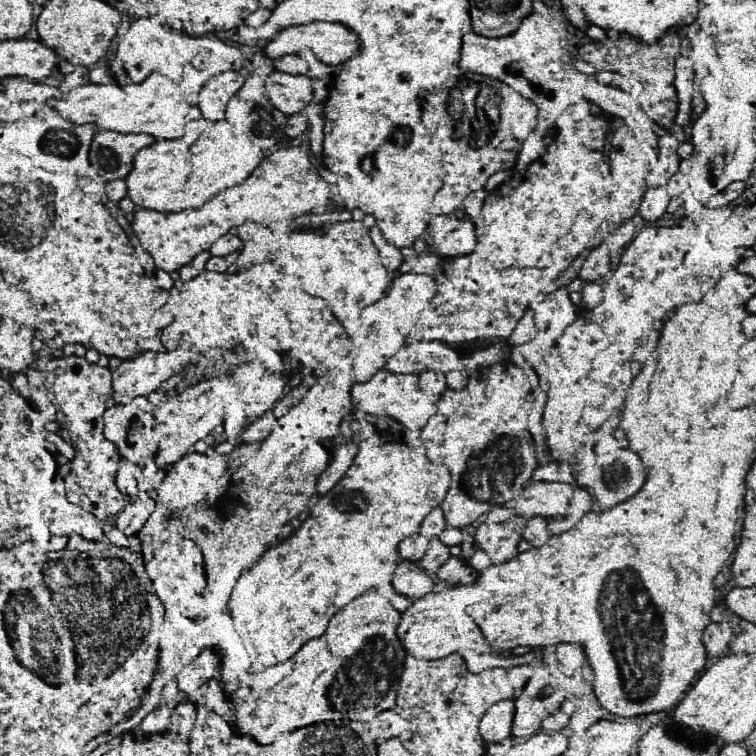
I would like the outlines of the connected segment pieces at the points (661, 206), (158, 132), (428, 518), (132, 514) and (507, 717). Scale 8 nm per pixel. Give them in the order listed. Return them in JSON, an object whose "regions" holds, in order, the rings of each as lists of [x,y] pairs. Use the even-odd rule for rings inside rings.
{"regions":[[[[648,186],[638,212],[646,220],[656,220],[666,212],[668,202],[670,202],[670,194],[666,186]]],[[[152,74],[142,84],[84,84],[72,88],[66,96],[48,102],[66,120],[74,124],[94,122],[100,128],[118,132],[146,132],[156,140],[182,138],[186,122],[186,100],[178,84],[160,74]]],[[[432,508],[432,510],[430,510],[426,516],[424,516],[424,520],[422,520],[422,524],[420,524],[418,532],[420,532],[422,536],[430,538],[430,536],[440,534],[444,528],[446,528],[446,522],[444,522],[442,512],[440,512],[438,508]]],[[[132,502],[128,504],[118,516],[116,516],[116,526],[128,536],[134,538],[138,536],[140,528],[152,518],[152,510],[144,502]]],[[[500,700],[490,706],[484,720],[480,722],[480,736],[485,744],[504,742],[510,736],[514,714],[514,700]]]]}

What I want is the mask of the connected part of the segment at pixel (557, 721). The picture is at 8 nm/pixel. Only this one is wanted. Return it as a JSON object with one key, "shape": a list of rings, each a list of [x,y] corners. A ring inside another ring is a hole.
{"shape":[[[552,712],[544,722],[542,722],[542,732],[544,734],[556,734],[560,732],[568,722],[568,716],[564,716],[562,712]]]}

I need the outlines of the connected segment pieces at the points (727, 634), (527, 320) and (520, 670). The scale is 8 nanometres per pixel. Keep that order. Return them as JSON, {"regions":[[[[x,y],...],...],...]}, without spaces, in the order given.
{"regions":[[[[712,622],[704,630],[704,646],[712,656],[720,656],[732,642],[734,630],[728,622]]],[[[528,310],[526,312],[526,316],[520,320],[520,324],[516,326],[516,330],[514,330],[514,334],[510,336],[510,340],[508,340],[508,344],[512,346],[516,346],[516,344],[524,344],[524,342],[528,342],[532,336],[536,334],[536,326],[534,326],[534,312],[532,310]]],[[[516,666],[516,668],[508,670],[508,680],[510,680],[512,688],[514,688],[516,692],[520,692],[520,690],[522,690],[522,686],[530,680],[532,672],[534,672],[534,668],[532,668],[532,666]]]]}

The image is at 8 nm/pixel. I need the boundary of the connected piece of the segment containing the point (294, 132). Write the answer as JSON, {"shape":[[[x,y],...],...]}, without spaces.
{"shape":[[[292,114],[292,116],[288,118],[286,132],[288,132],[290,136],[298,136],[298,134],[302,134],[302,132],[306,130],[306,126],[308,126],[308,120],[306,120],[304,114]]]}

